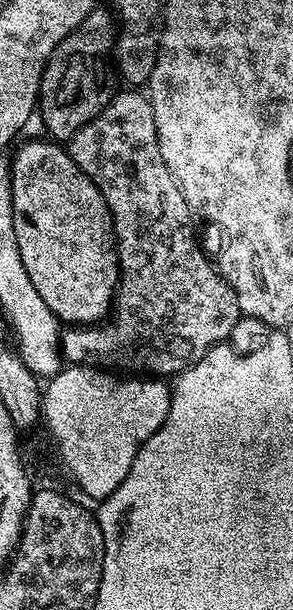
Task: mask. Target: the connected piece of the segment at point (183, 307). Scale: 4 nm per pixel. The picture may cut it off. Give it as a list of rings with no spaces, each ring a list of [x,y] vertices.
[[[127,91],[131,92],[123,92],[120,96],[119,93],[112,95],[111,101],[104,106],[101,114],[97,114],[97,118],[93,118],[85,126],[81,126],[81,130],[73,133],[69,141],[69,151],[73,162],[77,162],[79,169],[94,182],[97,190],[101,190],[101,194],[111,211],[111,220],[115,227],[115,249],[119,252],[119,285],[115,288],[115,303],[112,304],[107,319],[90,326],[68,327],[61,336],[61,351],[63,359],[68,365],[86,366],[100,370],[115,370],[115,367],[131,368],[135,364],[135,360],[131,356],[137,355],[138,352],[156,352],[157,355],[164,356],[167,360],[145,361],[143,368],[147,372],[144,373],[162,374],[164,377],[171,378],[183,372],[189,365],[196,364],[213,346],[230,341],[232,339],[230,337],[231,331],[238,326],[239,320],[241,321],[241,313],[237,302],[237,294],[224,282],[223,277],[217,271],[216,265],[212,261],[211,264],[207,261],[207,256],[203,253],[198,238],[195,237],[195,224],[191,221],[193,219],[192,210],[185,202],[173,174],[169,174],[169,166],[165,166],[165,158],[161,158],[161,146],[157,140],[157,122],[153,118],[153,106],[150,99],[144,93],[143,96],[139,93],[142,91]]]

